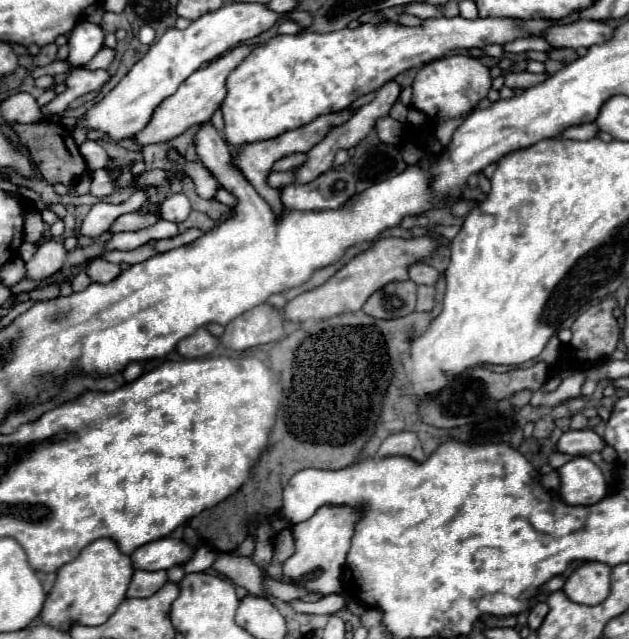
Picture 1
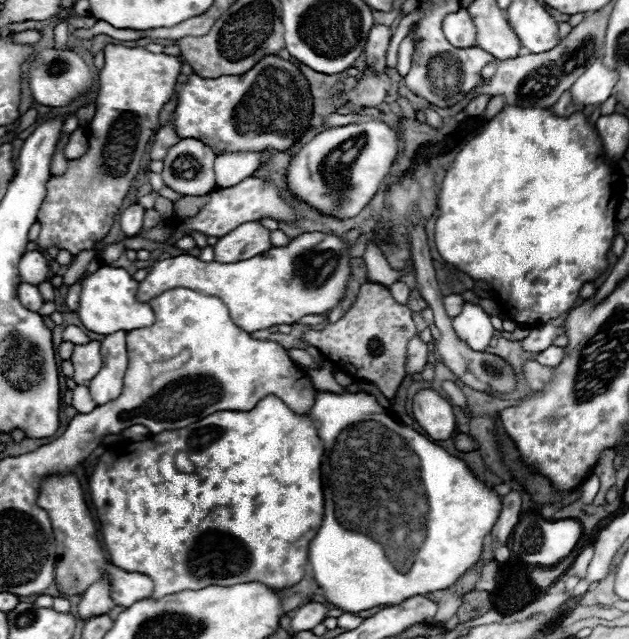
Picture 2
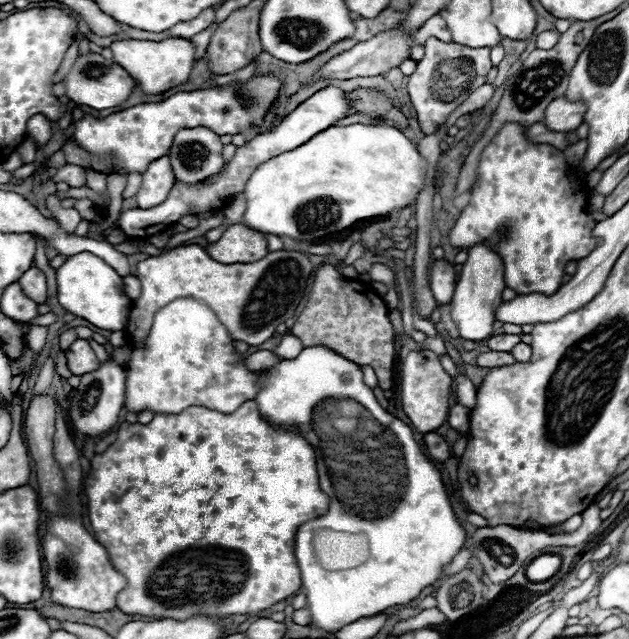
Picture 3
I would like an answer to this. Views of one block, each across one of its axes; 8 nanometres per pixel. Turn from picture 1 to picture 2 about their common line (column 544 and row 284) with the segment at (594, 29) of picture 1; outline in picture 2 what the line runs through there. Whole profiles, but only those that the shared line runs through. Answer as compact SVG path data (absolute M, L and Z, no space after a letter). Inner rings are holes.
M38 250L26 252L18 262L18 270L20 270L22 282L34 282L34 286L38 286L50 278L48 258Z

